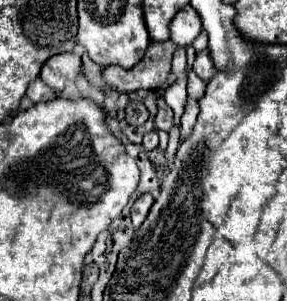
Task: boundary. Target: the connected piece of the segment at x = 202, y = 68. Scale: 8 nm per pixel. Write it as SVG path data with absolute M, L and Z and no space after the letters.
M203 49L203 51L197 51L195 55L195 61L193 61L193 71L207 83L211 81L211 77L215 77L217 69L215 65L211 63L211 55L209 55L209 49Z

